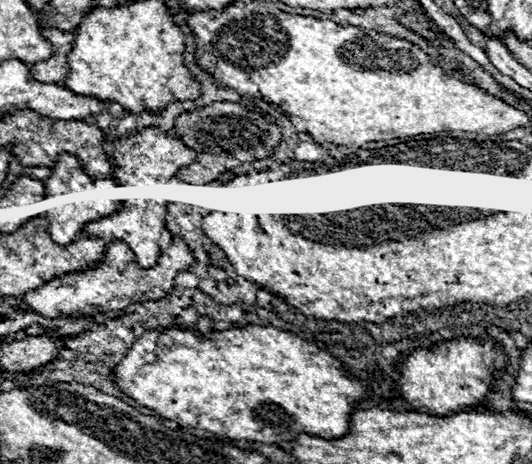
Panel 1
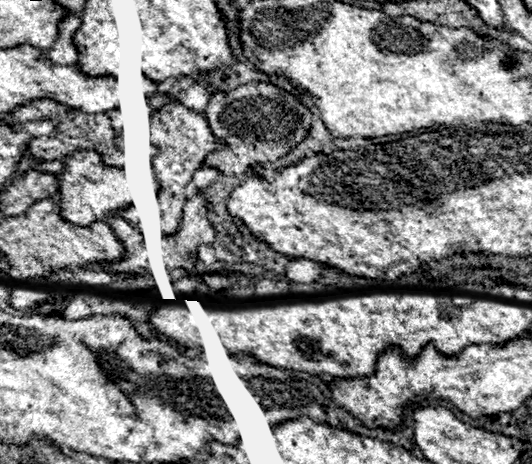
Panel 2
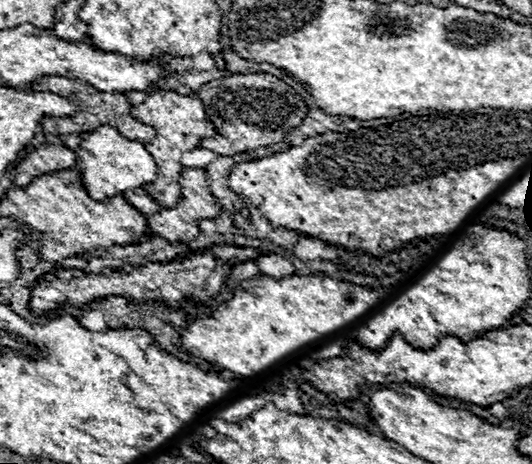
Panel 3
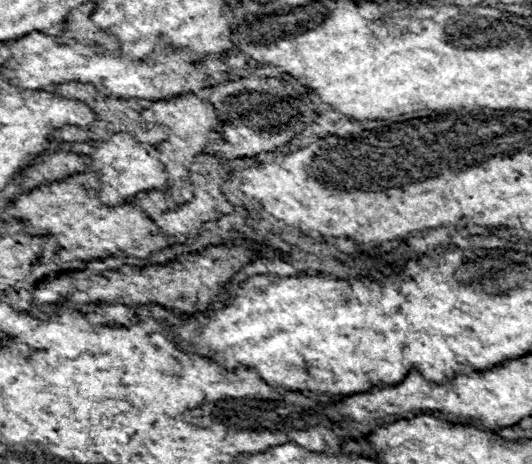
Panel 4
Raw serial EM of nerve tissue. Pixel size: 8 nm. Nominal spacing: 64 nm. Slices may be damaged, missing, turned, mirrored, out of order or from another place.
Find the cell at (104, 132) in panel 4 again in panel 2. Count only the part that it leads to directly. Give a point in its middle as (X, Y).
(75, 132)

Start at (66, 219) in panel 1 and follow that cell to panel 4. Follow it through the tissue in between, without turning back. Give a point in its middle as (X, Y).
(124, 168)

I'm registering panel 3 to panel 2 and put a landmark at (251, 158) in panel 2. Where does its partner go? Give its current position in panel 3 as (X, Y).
(240, 143)

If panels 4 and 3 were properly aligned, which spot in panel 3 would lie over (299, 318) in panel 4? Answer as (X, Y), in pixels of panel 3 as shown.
(305, 320)

